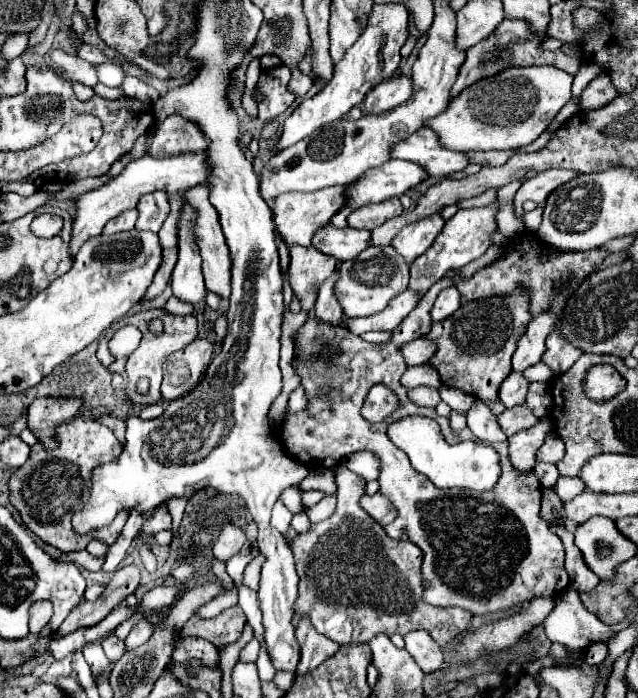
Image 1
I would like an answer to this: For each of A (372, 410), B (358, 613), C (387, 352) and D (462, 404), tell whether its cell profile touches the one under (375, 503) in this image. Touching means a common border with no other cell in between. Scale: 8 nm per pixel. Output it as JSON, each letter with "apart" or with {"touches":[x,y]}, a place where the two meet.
{"A":"apart","B":{"touches":[369,513]},"C":{"touches":[392,505]},"D":"apart"}

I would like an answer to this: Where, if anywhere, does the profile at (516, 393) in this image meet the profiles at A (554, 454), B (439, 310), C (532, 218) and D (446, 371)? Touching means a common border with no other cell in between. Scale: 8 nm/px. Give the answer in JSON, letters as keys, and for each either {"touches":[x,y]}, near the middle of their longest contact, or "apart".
{"A":"apart","B":"apart","C":"apart","D":{"touches":[501,384]}}

